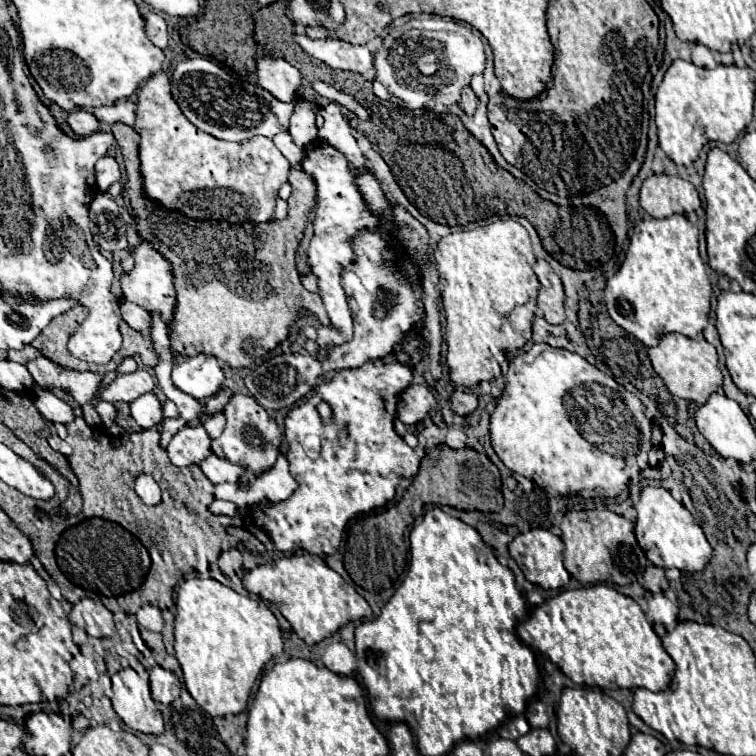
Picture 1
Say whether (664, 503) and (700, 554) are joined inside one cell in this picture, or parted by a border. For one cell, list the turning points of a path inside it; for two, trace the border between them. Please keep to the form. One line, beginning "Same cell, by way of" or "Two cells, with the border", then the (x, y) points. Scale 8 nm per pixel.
Same cell, by way of (692, 552)

